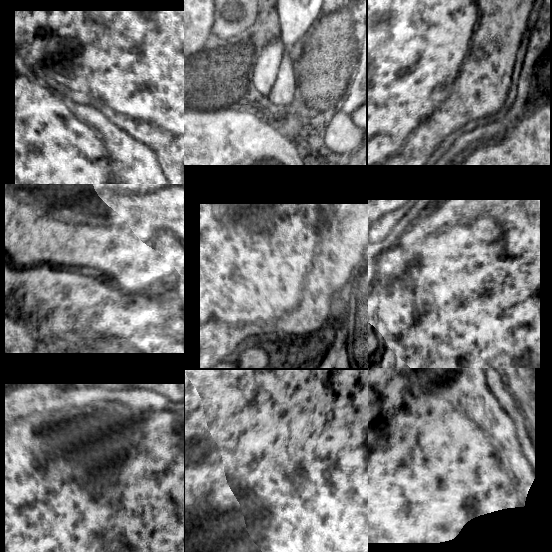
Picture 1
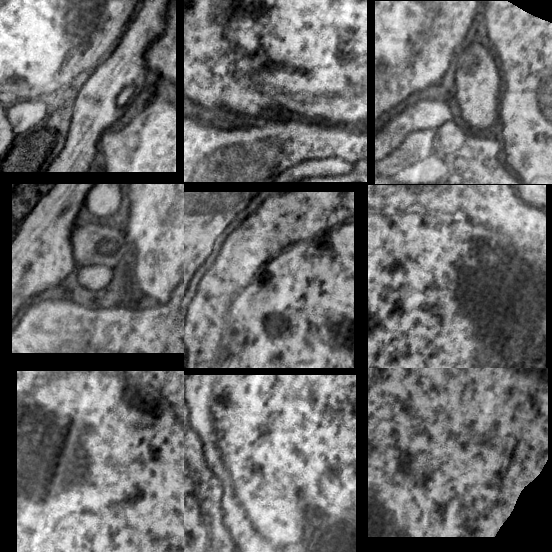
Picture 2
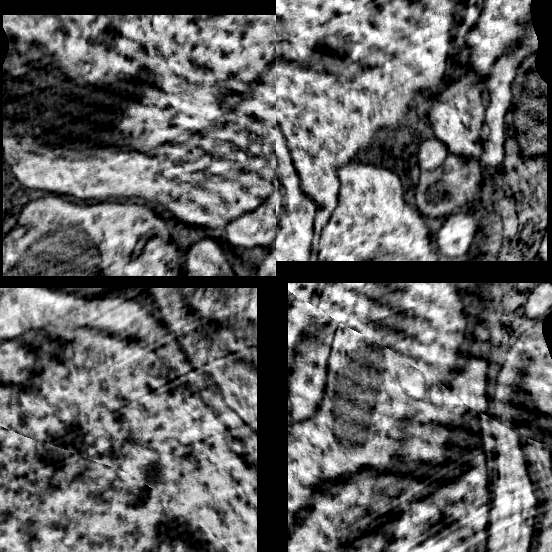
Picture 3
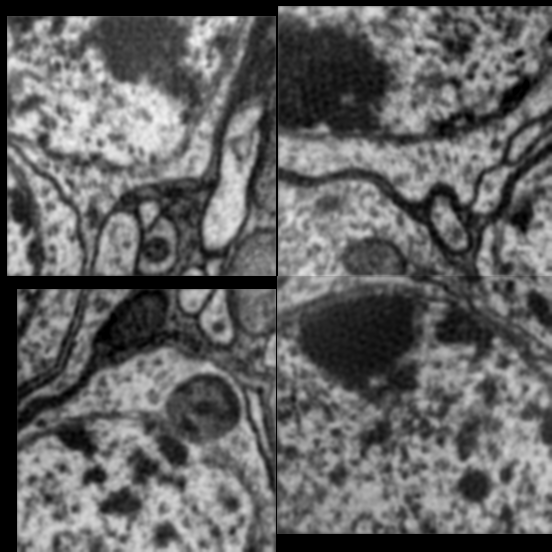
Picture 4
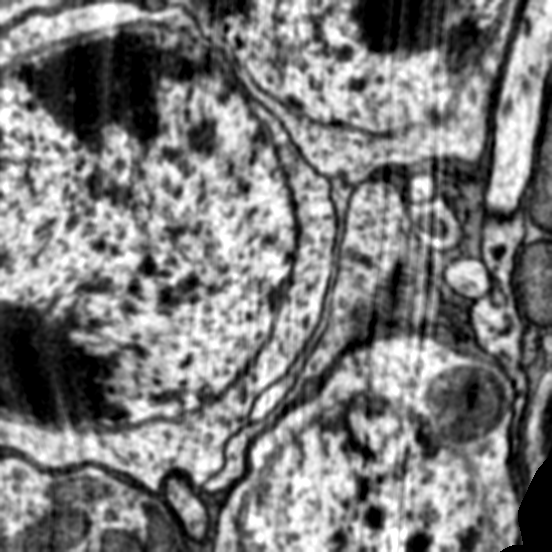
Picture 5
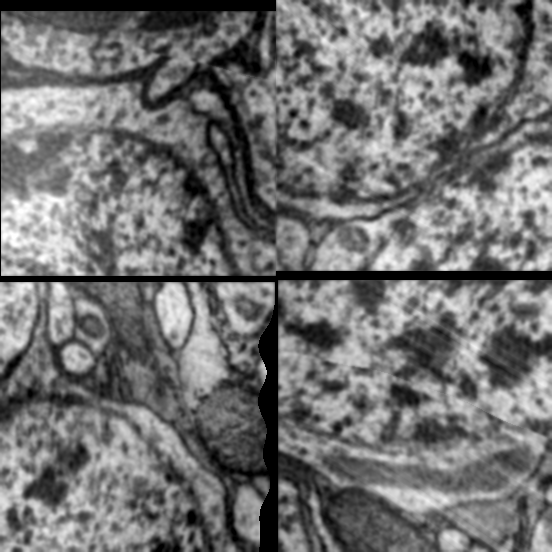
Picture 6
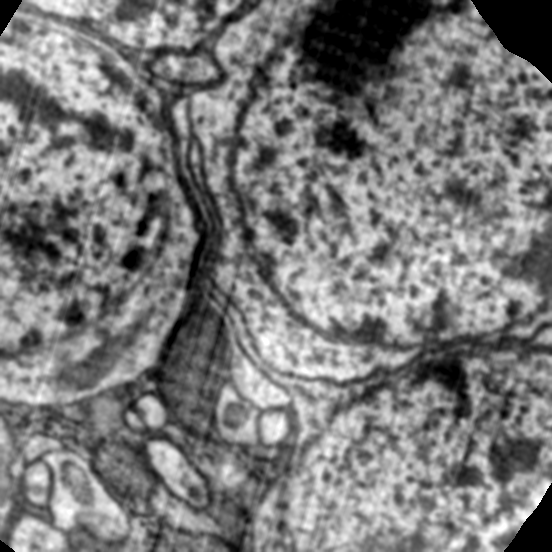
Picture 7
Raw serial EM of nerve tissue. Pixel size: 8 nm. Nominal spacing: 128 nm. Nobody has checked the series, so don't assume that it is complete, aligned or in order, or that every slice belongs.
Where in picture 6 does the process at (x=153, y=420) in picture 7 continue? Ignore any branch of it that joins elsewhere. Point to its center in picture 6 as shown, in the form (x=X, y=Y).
(x=452, y=541)

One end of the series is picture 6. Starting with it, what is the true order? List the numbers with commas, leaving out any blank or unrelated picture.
6, 7, 1, 4, 5, 2, 3

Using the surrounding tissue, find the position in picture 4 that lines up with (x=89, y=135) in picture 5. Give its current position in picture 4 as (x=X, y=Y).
(x=346, y=385)

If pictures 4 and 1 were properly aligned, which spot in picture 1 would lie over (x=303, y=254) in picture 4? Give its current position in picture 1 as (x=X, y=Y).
(x=15, y=348)

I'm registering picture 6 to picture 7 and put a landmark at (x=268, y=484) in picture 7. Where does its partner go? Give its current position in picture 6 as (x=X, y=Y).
(x=126, y=407)

